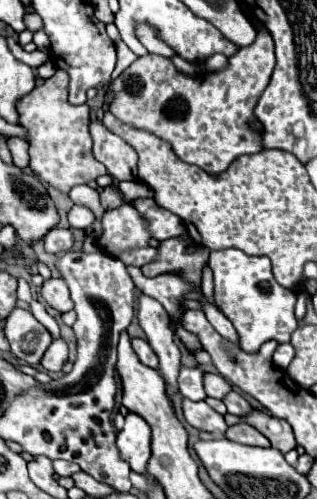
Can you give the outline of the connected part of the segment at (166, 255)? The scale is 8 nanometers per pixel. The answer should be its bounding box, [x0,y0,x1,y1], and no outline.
[141,240,211,292]

